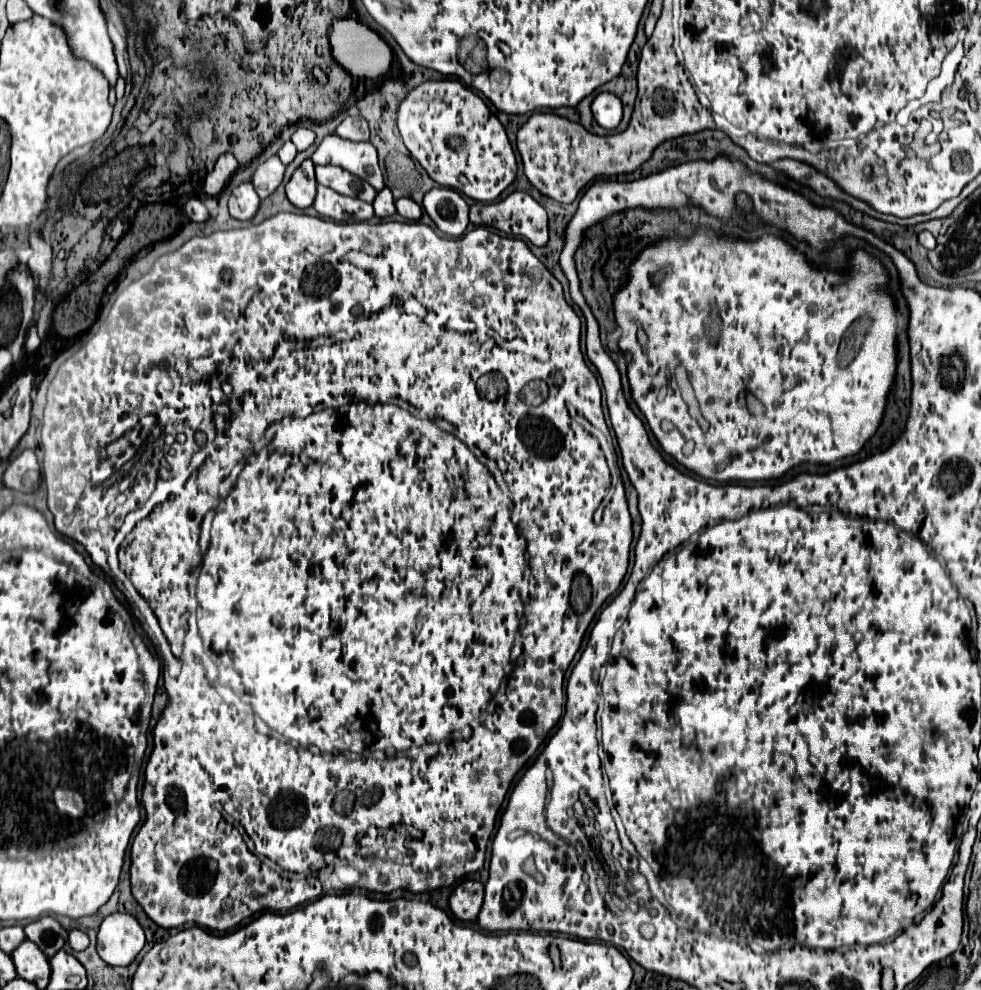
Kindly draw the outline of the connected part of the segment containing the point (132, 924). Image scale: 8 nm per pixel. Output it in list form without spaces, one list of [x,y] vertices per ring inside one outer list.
[[[110,914],[98,930],[98,954],[110,966],[128,966],[144,948],[144,930],[130,914]]]

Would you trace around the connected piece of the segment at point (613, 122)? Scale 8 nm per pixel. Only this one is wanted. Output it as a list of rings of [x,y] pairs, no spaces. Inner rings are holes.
[[[602,92],[592,102],[592,116],[602,128],[614,130],[622,120],[622,102],[614,94]]]

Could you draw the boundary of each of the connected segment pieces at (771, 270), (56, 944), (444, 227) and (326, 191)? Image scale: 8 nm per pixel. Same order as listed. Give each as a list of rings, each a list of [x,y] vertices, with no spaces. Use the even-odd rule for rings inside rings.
[[[698,230],[690,240],[666,240],[666,244],[654,244],[654,248],[648,246],[642,252],[642,256],[638,256],[638,260],[634,260],[634,264],[630,266],[628,284],[620,292],[616,292],[614,310],[616,310],[616,322],[622,328],[620,348],[628,356],[628,360],[632,360],[628,364],[628,380],[630,380],[630,388],[632,388],[632,398],[636,400],[638,408],[646,416],[648,426],[654,432],[662,450],[668,452],[670,456],[674,456],[688,470],[700,474],[702,478],[720,480],[720,482],[728,482],[728,480],[760,482],[760,480],[780,478],[800,462],[830,464],[840,458],[858,454],[862,450],[862,446],[870,440],[870,436],[876,432],[876,428],[882,420],[882,414],[884,414],[886,396],[894,382],[898,310],[894,306],[894,300],[886,292],[888,276],[886,276],[884,266],[862,250],[856,250],[852,254],[852,262],[854,262],[854,272],[850,276],[816,270],[806,262],[806,258],[800,252],[790,248],[786,242],[782,242],[772,232],[762,240],[744,242],[744,240],[736,240],[732,236],[716,238],[716,236],[710,236],[702,230]],[[640,328],[648,336],[646,352],[636,342],[636,332]],[[750,398],[756,398],[762,404],[762,414],[750,412],[750,406],[748,406]],[[697,414],[700,414],[710,424],[710,428],[706,432],[700,428]]]
[[[42,916],[42,918],[26,924],[24,926],[24,934],[48,958],[54,956],[58,950],[62,950],[62,946],[66,944],[66,938],[68,938],[68,932],[52,916]]]
[[[436,186],[424,196],[424,210],[434,220],[440,232],[448,236],[462,236],[468,228],[468,204],[460,192]]]
[[[318,186],[318,194],[316,194],[316,200],[312,206],[320,216],[332,218],[336,222],[362,222],[362,220],[374,218],[372,204],[342,196],[338,192],[334,192],[330,188],[322,188],[322,186]]]

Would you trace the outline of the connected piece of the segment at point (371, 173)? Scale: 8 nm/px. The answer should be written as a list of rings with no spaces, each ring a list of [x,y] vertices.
[[[336,134],[324,136],[310,156],[314,164],[334,164],[366,180],[376,190],[384,188],[384,176],[378,164],[376,148],[370,142],[352,142]]]

